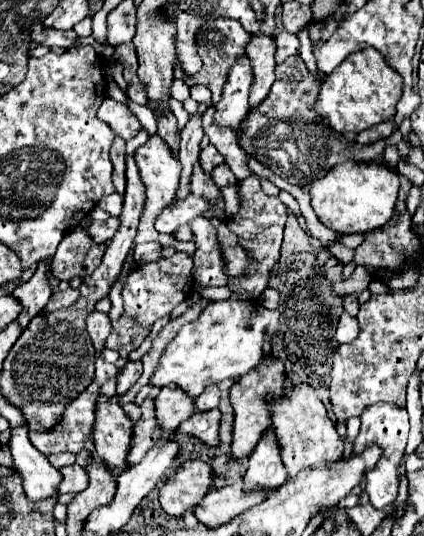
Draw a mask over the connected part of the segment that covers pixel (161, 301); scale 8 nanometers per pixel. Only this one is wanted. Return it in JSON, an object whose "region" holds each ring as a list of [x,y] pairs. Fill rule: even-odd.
{"region":[[[177,251],[175,255],[163,257],[155,263],[137,265],[123,287],[125,311],[123,311],[121,319],[113,321],[113,329],[111,329],[111,335],[105,343],[105,347],[115,349],[123,359],[133,349],[137,349],[143,343],[143,339],[149,335],[151,325],[157,319],[167,317],[173,311],[173,307],[177,307],[181,301],[185,301],[185,297],[191,293],[191,287],[193,287],[191,269],[193,269],[193,257],[183,251]]]}

